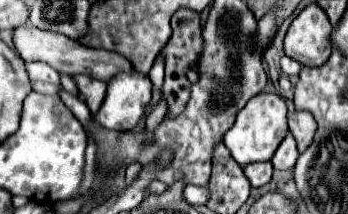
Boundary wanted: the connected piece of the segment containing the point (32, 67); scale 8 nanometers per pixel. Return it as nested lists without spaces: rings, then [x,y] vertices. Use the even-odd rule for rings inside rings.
[[[28,62],[26,64],[26,72],[30,76],[32,82],[52,82],[52,84],[60,84],[60,74],[54,70],[54,68],[48,68],[46,64],[42,62]]]

